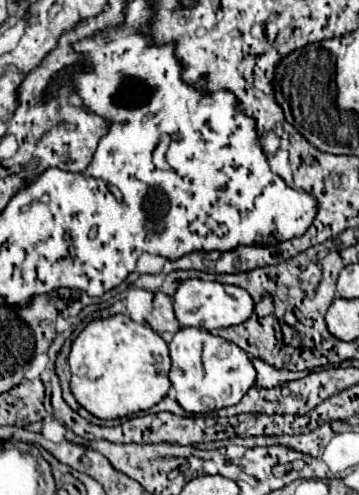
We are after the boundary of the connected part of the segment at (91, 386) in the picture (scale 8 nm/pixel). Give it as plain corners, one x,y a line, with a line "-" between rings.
124,314
92,320
72,342
68,366
72,374
70,390
74,398
96,418
122,418
134,412
144,412
154,404
158,404
170,390
168,344
148,324
138,324

